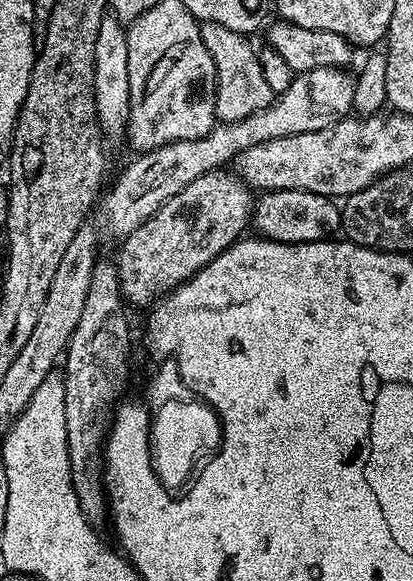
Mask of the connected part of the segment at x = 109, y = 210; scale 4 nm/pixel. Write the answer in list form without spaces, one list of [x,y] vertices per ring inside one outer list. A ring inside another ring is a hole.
[[[317,68],[299,72],[294,81],[264,110],[251,112],[248,118],[231,124],[215,123],[214,129],[204,138],[181,140],[160,146],[151,152],[135,155],[134,161],[118,176],[100,202],[102,220],[117,238],[125,238],[139,228],[164,202],[168,202],[184,186],[196,182],[204,174],[229,165],[248,146],[256,146],[270,139],[287,138],[289,135],[308,134],[324,130],[338,120],[351,115],[354,107],[354,76],[341,68]]]

